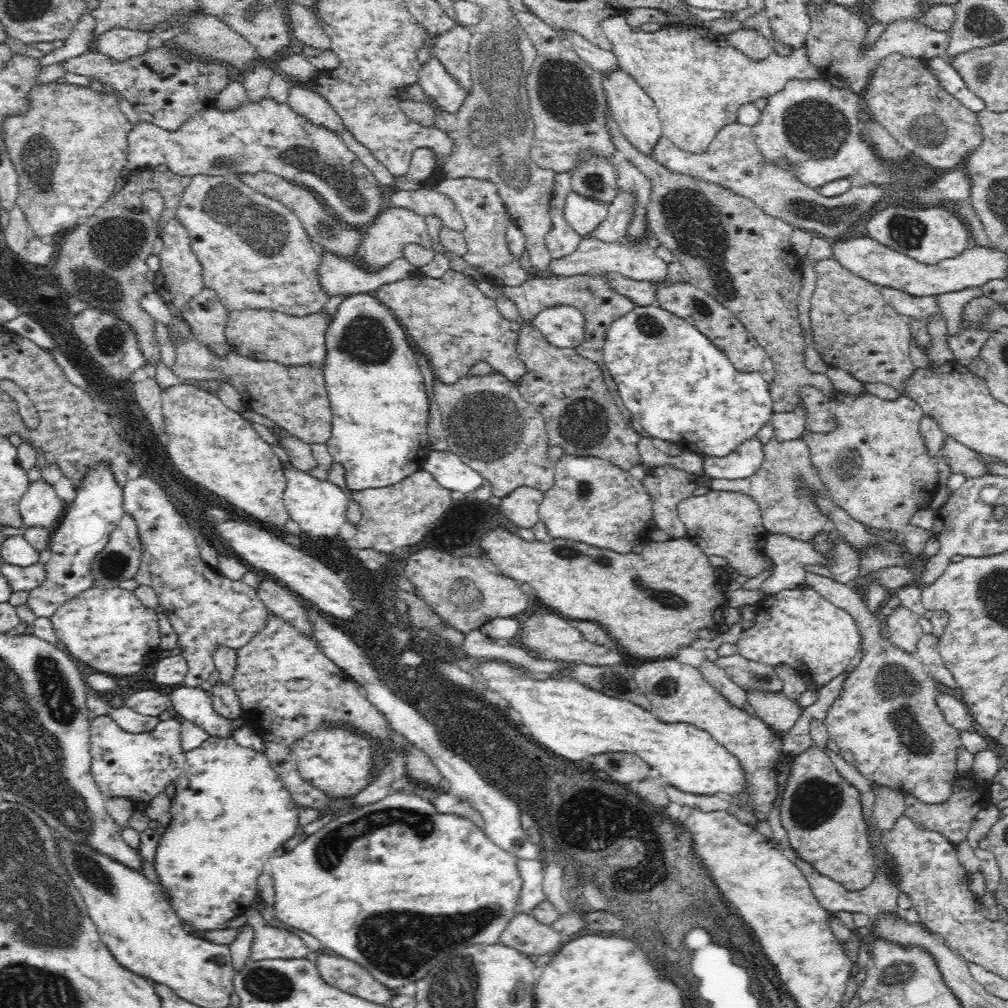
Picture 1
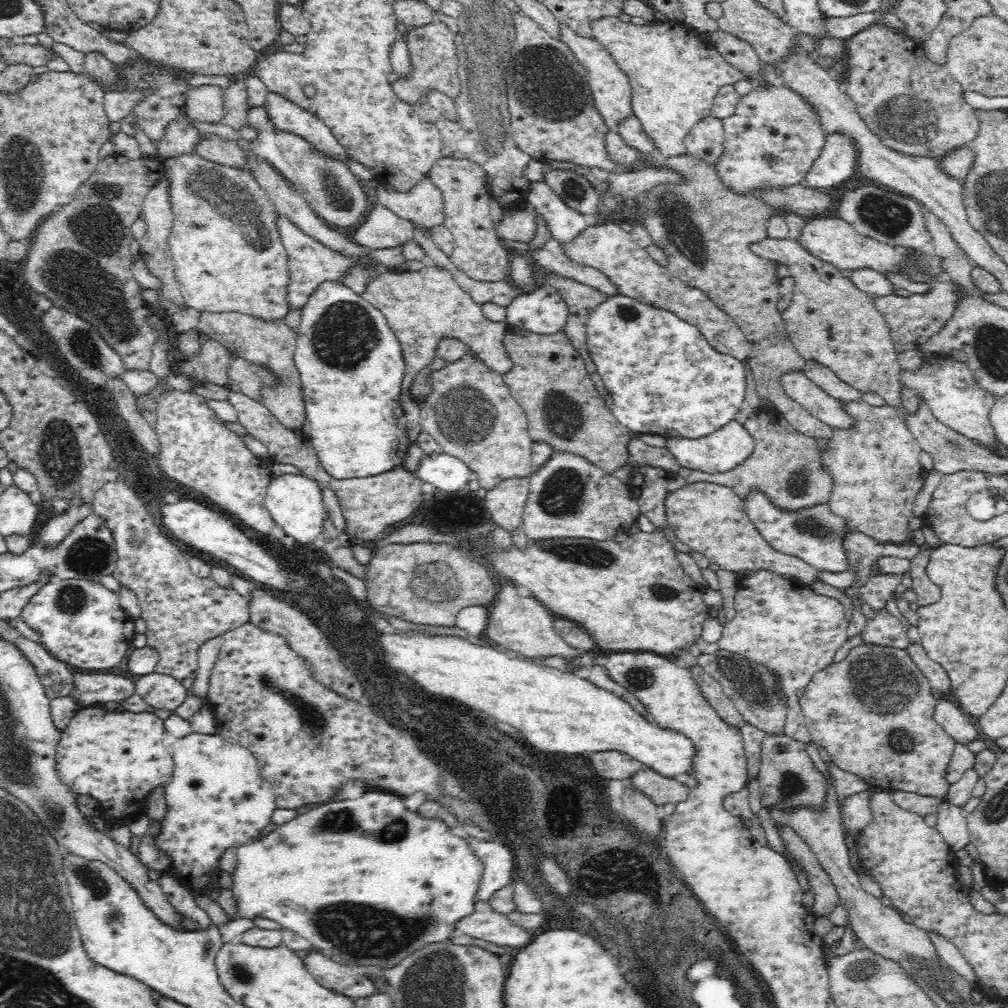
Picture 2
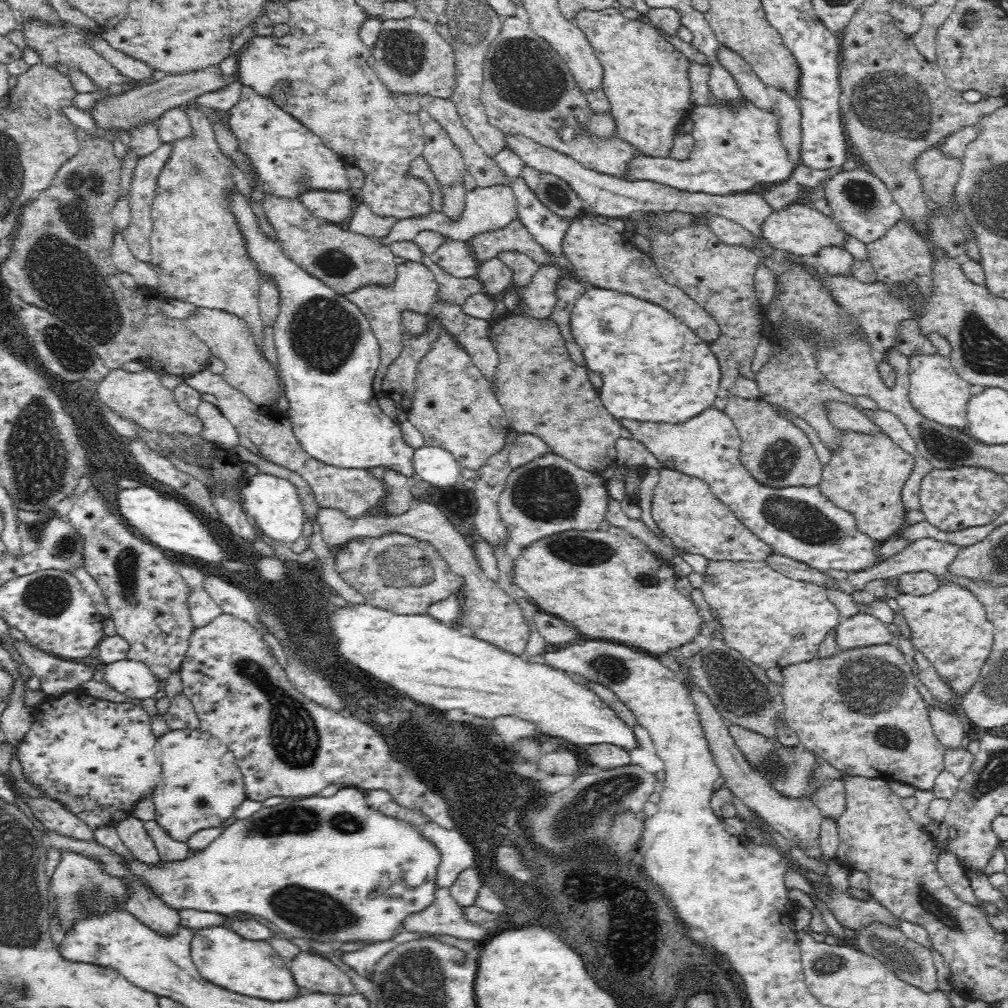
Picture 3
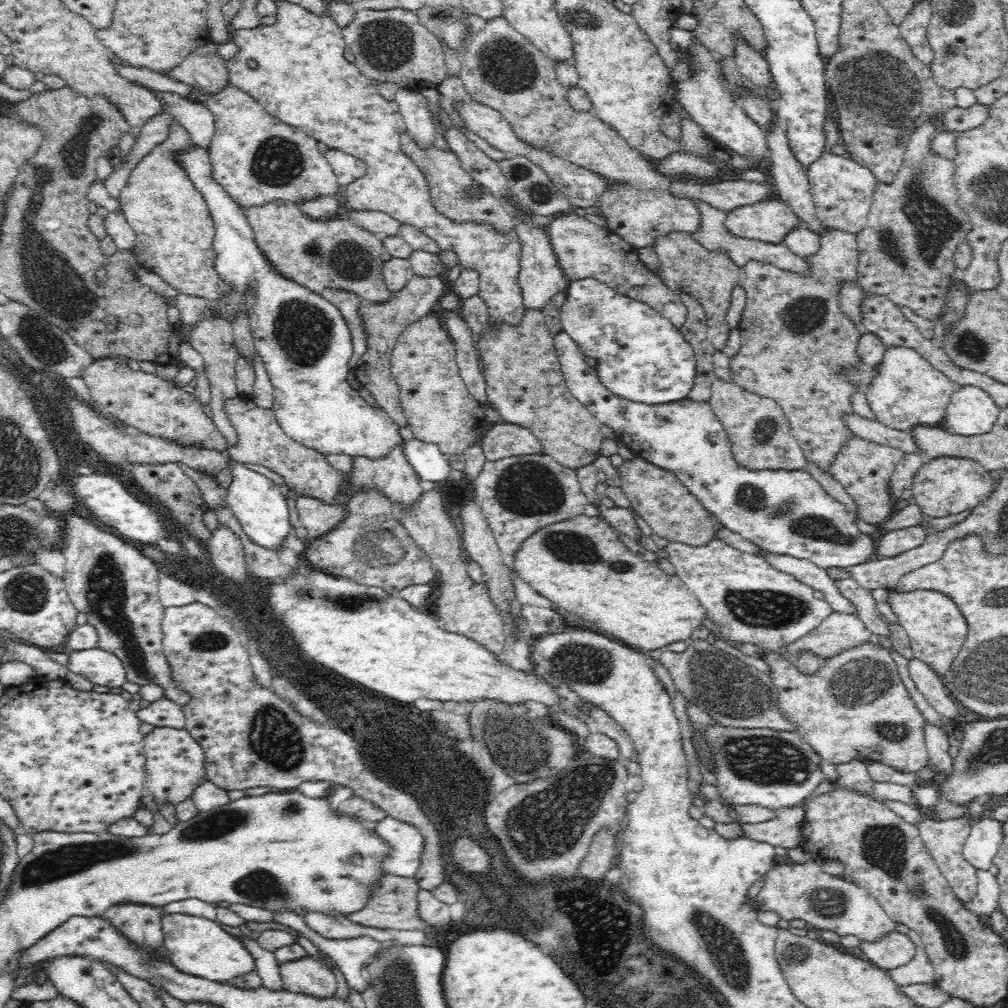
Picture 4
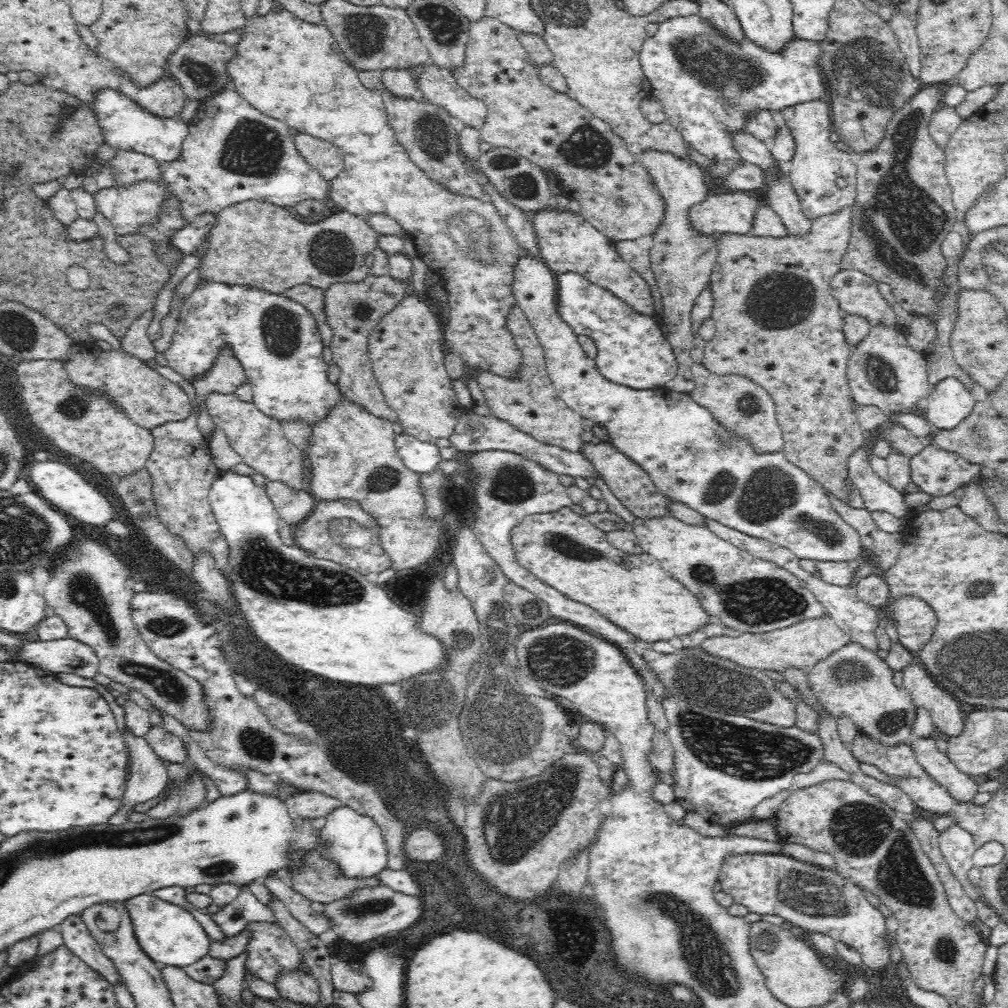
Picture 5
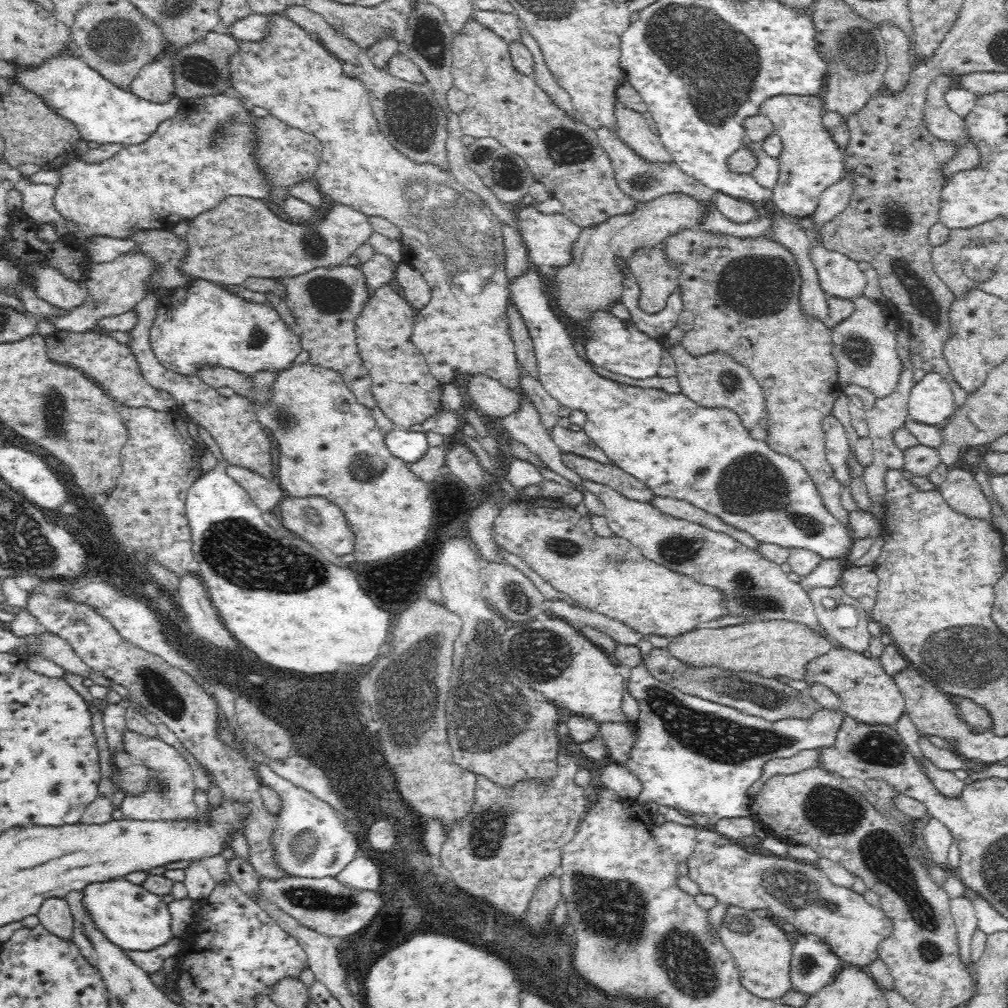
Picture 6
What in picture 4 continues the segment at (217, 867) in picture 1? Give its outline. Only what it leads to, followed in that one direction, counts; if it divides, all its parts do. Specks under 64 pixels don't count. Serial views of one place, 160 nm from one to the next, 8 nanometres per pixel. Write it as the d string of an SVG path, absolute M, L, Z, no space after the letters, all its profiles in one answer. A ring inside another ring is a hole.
M158 726L144 735L143 743L145 744L146 799L154 799L159 804L171 802L172 805L192 800L194 788L207 780L203 774L203 766L201 766L203 758L197 742L186 733L185 729Z

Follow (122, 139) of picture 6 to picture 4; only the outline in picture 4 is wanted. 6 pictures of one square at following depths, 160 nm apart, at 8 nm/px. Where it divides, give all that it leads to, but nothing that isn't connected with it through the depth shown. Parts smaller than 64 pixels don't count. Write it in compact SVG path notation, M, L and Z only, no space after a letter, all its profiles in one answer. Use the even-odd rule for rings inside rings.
M192 142L171 154L175 164L181 168L184 175L192 180L192 185L208 207L208 215L212 219L212 258L213 269L217 278L221 280L221 289L213 297L202 297L202 314L198 314L201 321L216 321L224 319L228 323L239 315L246 315L250 327L251 341L255 352L258 352L266 376L272 384L273 415L280 428L290 438L316 449L325 454L382 454L381 452L394 441L403 441L399 432L400 427L387 417L380 408L375 408L360 396L348 381L350 372L351 342L349 332L336 308L319 297L316 292L310 292L293 282L273 272L273 268L265 262L262 253L256 249L252 241L251 228L246 223L242 209L210 179L209 160L204 147Z

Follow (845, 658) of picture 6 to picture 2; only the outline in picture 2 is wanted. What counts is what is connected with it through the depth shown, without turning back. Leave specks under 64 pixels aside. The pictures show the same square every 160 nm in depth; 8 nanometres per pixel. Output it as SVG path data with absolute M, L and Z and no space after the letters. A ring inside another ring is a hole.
M868 643L857 646L846 660L818 672L804 692L800 706L806 728L812 740L830 754L838 768L861 776L871 788L878 790L900 790L928 797L948 794L946 768L957 741L934 721L936 700L932 686L906 649Z

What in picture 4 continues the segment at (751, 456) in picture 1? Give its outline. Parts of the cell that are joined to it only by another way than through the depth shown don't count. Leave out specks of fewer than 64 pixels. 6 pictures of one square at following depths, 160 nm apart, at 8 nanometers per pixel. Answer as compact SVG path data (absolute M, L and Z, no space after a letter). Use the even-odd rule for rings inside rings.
M563 329L562 332L558 332L558 334L556 334L556 336L552 337L551 339L554 340L554 349L556 349L555 355L556 355L556 358L558 359L558 364L559 364L559 367L561 370L563 383L565 384L565 388L567 389L567 391L574 398L576 398L576 400L578 400L578 402L581 402L583 404L583 407L594 418L597 418L604 425L610 426L610 428L612 428L612 430L614 430L614 432L617 434L616 438L621 440L621 442L624 443L624 446L629 448L634 453L634 455L636 455L636 457L639 457L640 459L643 459L644 461L650 462L654 466L657 466L658 468L661 468L662 470L666 470L667 472L670 472L671 474L673 474L673 476L675 476L675 480L677 480L679 482L679 484L681 484L683 486L683 488L685 488L687 490L687 492L690 493L691 496L693 496L695 498L695 501L698 502L698 504L700 506L702 506L702 508L705 508L707 510L707 512L709 512L711 514L711 516L713 516L717 520L718 523L720 523L721 525L724 525L726 528L728 528L728 530L731 530L732 532L739 534L740 536L742 536L742 538L745 538L746 540L748 540L748 542L751 542L752 544L755 544L756 546L758 546L762 549L768 549L769 551L772 551L772 552L784 553L784 554L792 555L794 557L803 558L803 559L809 560L810 562L813 562L816 566L819 566L820 568L823 568L823 569L831 568L831 567L846 568L847 566L850 566L850 565L860 564L861 562L864 562L865 560L868 560L875 556L875 553L876 553L875 538L871 537L867 534L864 534L862 531L860 531L857 528L857 526L855 526L855 524L853 523L853 517L851 517L847 513L847 509L845 508L845 506L843 504L840 504L837 500L834 500L830 495L826 494L824 492L824 490L822 490L821 485L818 484L818 481L816 479L812 478L812 475L806 469L782 469L782 467L780 467L779 469L748 469L748 467L736 462L735 458L732 457L731 448L729 447L730 440L727 437L726 431L724 430L722 423L717 419L717 416L713 413L713 410L708 406L707 402L698 402L698 401L694 401L690 398L684 397L683 399L672 399L671 401L666 401L665 403L645 403L642 401L634 401L634 399L628 399L628 398L622 397L616 393L612 393L612 391L608 390L608 388L606 388L606 386L604 386L604 384L602 384L602 381L600 381L600 379L598 378L597 372L594 370L594 368L592 368L592 366L590 366L590 364L588 364L587 356L584 354L584 352L582 352L582 349L580 349L580 346L578 346L578 344L576 344L576 341L574 341L574 339L572 339L572 337L567 336L567 334L565 335L564 331L565 330Z

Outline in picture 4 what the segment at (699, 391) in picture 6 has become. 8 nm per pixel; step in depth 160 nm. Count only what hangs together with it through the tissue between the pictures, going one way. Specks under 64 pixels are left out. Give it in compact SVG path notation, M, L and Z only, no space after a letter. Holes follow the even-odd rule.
M712 380L712 388L710 398L708 398L708 406L713 410L717 419L722 423L727 437L729 438L729 447L731 448L732 457L736 462L742 464L748 469L807 469L804 455L799 449L795 438L791 436L789 426L787 426L787 418L782 407L774 400L762 395L753 393L752 391L742 388L736 383L728 382L728 380Z

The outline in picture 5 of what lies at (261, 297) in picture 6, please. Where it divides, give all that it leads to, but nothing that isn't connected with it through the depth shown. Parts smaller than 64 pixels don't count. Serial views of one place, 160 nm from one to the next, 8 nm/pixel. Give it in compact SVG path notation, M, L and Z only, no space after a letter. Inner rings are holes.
M365 274L357 281L334 281L321 289L324 311L324 325L329 330L323 340L326 341L324 354L330 356L338 366L336 376L337 388L340 388L350 399L360 403L368 412L380 418L395 422L396 413L384 402L375 374L370 368L370 360L366 356L366 336L368 330L376 326L376 322L388 314L392 307L406 293L412 292L407 281L392 280L388 275Z

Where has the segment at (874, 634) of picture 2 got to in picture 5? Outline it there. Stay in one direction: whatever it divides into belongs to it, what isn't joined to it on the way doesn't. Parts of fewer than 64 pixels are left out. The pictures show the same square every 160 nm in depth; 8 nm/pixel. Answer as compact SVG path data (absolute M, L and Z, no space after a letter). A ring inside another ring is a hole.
M822 616L820 620L809 619L768 632L742 631L738 632L738 636L710 636L704 638L697 649L742 668L770 670L771 674L784 674L790 668L807 671L849 642L851 640L841 628L838 628L831 619Z

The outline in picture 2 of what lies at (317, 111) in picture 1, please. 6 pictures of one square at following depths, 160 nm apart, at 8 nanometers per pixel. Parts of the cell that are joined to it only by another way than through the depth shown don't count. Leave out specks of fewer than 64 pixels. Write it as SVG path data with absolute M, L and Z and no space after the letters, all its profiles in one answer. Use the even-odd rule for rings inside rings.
M270 93L262 107L269 112L270 121L279 130L305 138L310 145L317 146L319 154L328 154L346 162L346 149L317 114L307 112L288 97L276 93Z

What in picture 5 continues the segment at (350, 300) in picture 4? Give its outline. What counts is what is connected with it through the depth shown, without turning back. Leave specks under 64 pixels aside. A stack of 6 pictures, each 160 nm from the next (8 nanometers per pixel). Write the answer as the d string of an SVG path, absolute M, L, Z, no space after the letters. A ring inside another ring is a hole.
M296 285L279 292L280 296L295 302L306 313L316 321L316 330L322 339L325 338L329 328L324 325L324 311L322 311L323 300L321 300L321 289L310 285Z

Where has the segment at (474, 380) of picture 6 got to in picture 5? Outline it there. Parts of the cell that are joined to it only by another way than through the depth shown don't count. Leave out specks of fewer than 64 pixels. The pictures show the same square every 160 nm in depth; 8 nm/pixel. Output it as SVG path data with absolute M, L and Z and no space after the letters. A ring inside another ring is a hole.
M515 304L508 312L506 323L522 355L520 372L517 380L503 378L486 371L476 374L476 382L484 396L486 406L490 408L492 416L509 422L514 428L535 437L536 440L579 452L578 447L582 442L581 435L584 431L582 416L568 408L550 385L551 380L545 371L542 347L534 329L518 305Z

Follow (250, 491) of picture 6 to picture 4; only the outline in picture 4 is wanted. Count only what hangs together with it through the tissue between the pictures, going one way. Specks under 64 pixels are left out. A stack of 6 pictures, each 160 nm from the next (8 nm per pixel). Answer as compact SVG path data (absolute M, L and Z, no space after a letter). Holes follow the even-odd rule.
M310 495L296 496L293 500L292 508L310 538L324 534L345 515L341 506L328 504Z

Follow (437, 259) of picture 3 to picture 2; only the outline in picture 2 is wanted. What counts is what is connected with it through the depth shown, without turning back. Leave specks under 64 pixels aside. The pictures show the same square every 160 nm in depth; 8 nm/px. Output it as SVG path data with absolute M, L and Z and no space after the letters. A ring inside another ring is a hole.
M438 159L431 168L429 178L444 196L445 226L454 235L457 249L452 262L474 280L504 282L510 280L511 261L507 247L497 233L494 223L494 198L487 184L483 162L459 159Z

